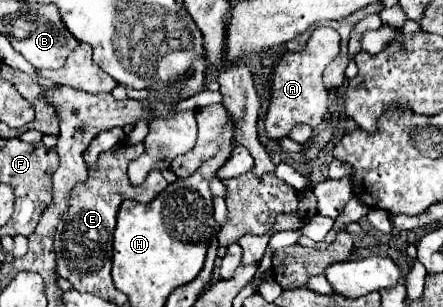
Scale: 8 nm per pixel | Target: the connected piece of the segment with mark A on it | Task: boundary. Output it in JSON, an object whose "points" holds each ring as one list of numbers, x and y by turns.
{"points":[[332,27,316,29,308,39,304,51,284,53,272,73,270,87,272,97,268,105,268,115,264,117,264,135,268,139,282,139,290,133,294,125,306,123,310,127,318,127,328,113,328,91,322,85,324,67,338,55,340,35]]}

